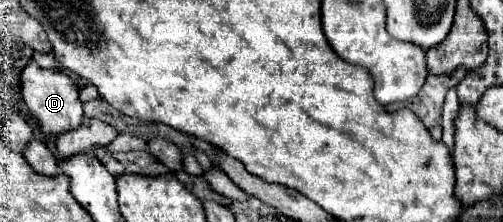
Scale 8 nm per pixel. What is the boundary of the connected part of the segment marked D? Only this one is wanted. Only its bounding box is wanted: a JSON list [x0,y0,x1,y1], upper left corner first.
[22,62,84,136]

